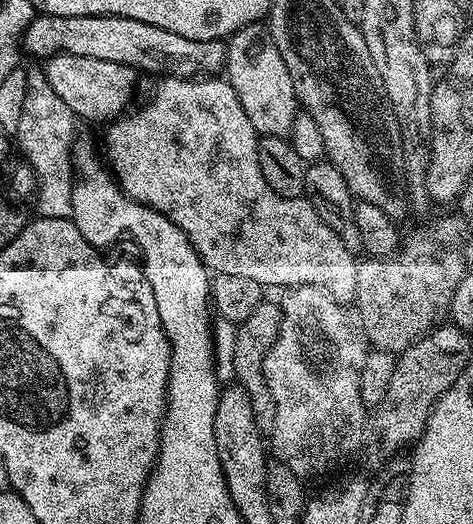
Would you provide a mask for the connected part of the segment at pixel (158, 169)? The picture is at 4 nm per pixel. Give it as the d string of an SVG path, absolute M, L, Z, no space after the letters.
M161 75L156 78L153 85L153 94L142 103L141 109L134 108L123 116L114 120L108 126L109 129L109 161L115 180L124 192L136 201L149 205L155 211L167 215L187 235L191 247L200 255L205 268L213 273L223 275L243 275L247 279L255 279L263 287L269 285L281 285L280 287L292 287L295 285L314 285L323 291L327 291L340 305L348 306L356 302L355 283L357 282L358 258L347 247L343 247L343 239L319 219L315 207L304 196L280 197L271 187L267 187L267 179L263 179L263 171L259 171L259 151L257 142L259 135L255 127L251 127L251 119L247 119L247 111L243 111L243 103L239 103L239 95L235 95L235 87L231 87L228 80L220 76L211 77L171 77Z

